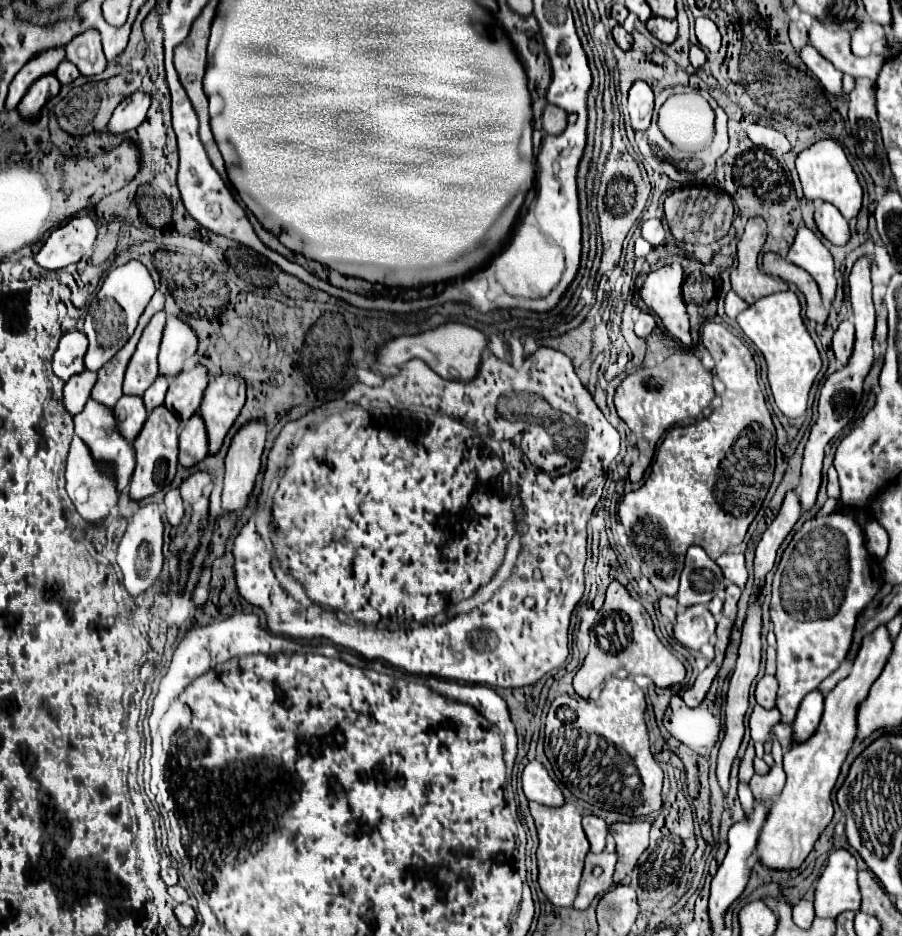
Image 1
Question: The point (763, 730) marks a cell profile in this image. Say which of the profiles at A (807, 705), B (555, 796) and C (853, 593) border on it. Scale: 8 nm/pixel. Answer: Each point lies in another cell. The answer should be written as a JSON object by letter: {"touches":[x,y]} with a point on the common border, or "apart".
{"A":"apart","B":"apart","C":{"touches":[778,715]}}

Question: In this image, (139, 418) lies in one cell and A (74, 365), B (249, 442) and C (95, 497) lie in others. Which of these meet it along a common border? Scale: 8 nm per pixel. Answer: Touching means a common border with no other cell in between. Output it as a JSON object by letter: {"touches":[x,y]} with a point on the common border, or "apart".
{"A":"apart","B":"apart","C":"apart"}

